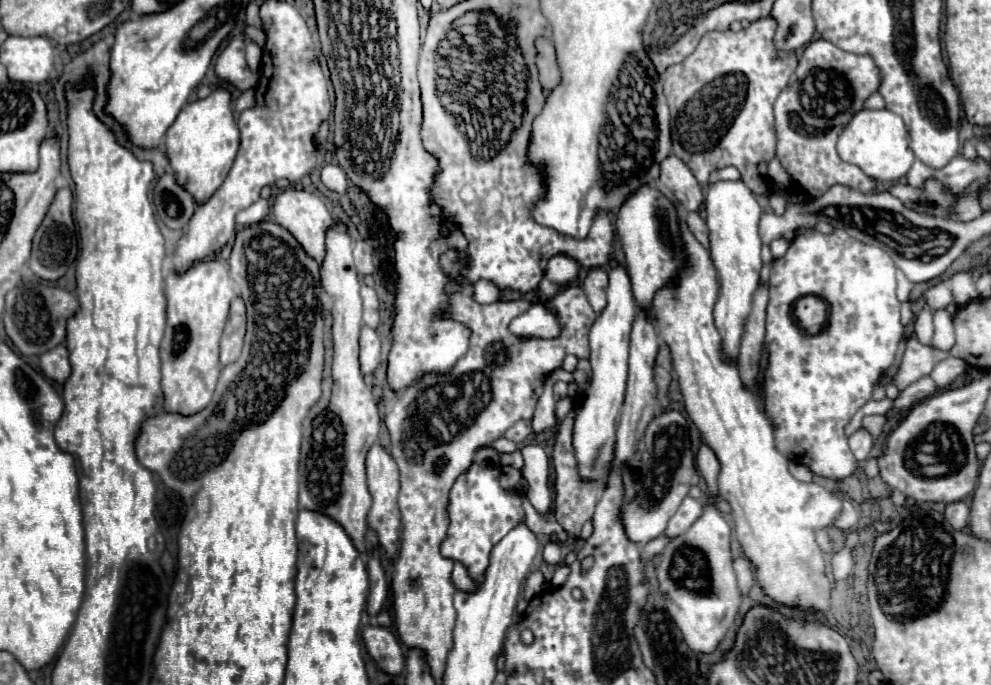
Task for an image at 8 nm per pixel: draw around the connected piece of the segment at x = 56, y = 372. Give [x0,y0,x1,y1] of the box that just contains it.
[40,344,70,382]

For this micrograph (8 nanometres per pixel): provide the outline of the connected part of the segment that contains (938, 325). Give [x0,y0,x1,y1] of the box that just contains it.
[932,308,956,350]

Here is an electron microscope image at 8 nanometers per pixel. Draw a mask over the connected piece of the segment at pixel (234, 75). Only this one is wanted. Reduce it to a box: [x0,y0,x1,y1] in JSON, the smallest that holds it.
[214,38,258,92]

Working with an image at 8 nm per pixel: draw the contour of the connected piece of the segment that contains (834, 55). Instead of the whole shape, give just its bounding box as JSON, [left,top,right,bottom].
[774,40,880,198]

